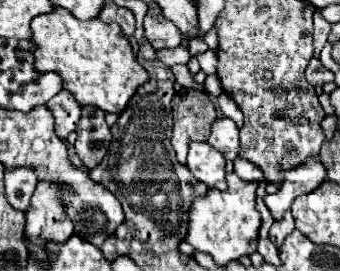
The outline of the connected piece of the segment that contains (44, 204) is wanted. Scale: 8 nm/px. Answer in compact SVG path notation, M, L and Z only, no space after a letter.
M50 180L38 182L26 212L24 236L28 240L44 246L48 240L64 242L72 236L74 224L64 212L64 192L68 192L66 184L52 184Z

